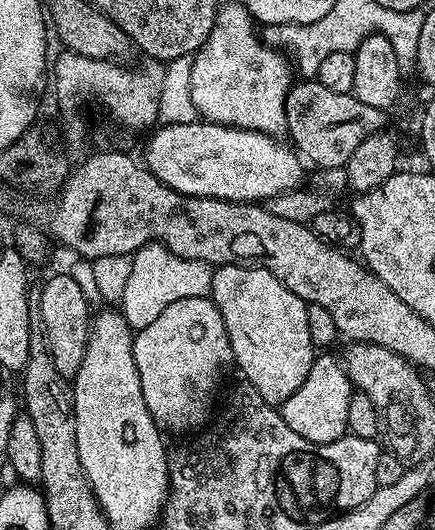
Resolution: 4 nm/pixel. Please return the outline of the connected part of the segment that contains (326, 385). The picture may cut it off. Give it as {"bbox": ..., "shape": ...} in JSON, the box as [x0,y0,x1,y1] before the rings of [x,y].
{"bbox":[280,352,352,444],"shape":[[[322,352],[315,357],[312,368],[308,372],[308,380],[288,396],[280,407],[284,424],[296,432],[296,436],[304,436],[304,440],[316,444],[328,444],[337,438],[347,437],[348,400],[352,393],[350,377],[346,374],[345,365],[338,362],[330,352]]]}

